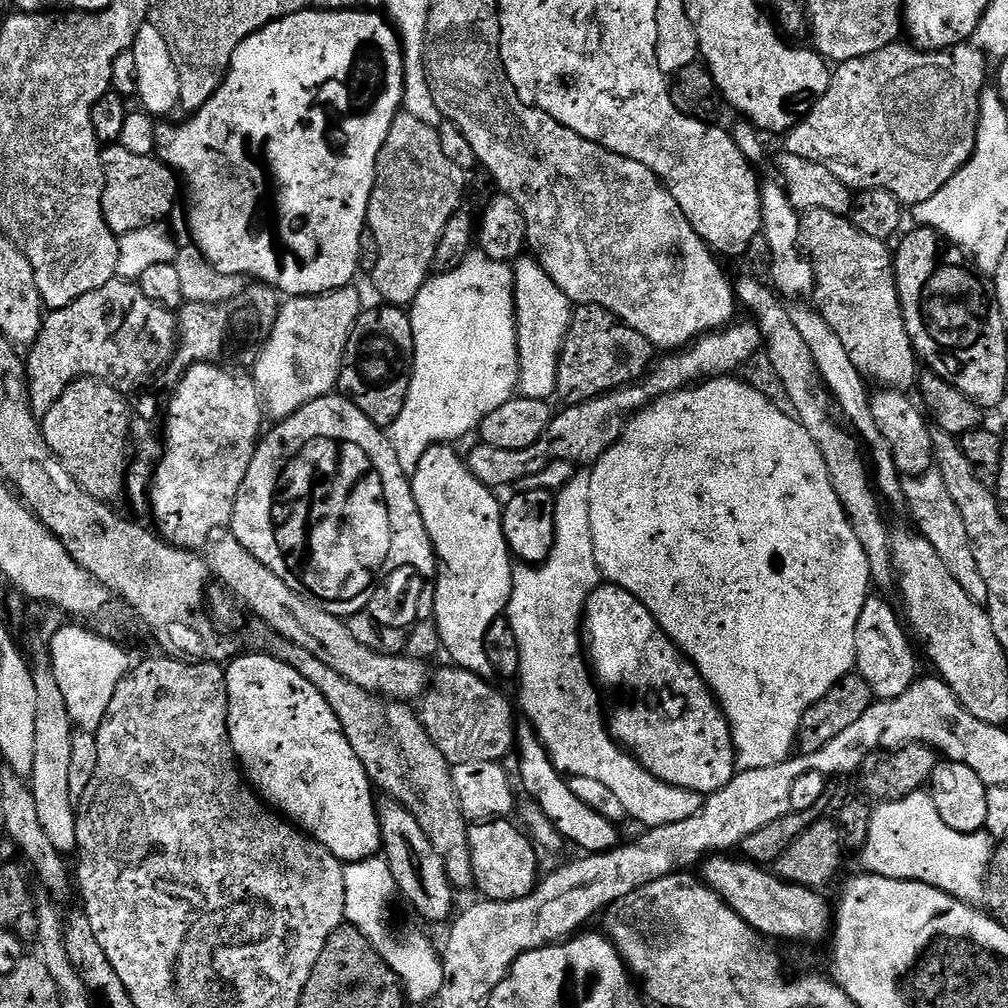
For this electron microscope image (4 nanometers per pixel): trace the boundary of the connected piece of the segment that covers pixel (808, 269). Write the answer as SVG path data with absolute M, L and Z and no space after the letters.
M779 182L765 183L760 189L762 206L762 234L770 246L770 284L781 297L808 298L815 293L816 275L812 261L808 259L800 239L801 213L790 202L784 192L784 185Z

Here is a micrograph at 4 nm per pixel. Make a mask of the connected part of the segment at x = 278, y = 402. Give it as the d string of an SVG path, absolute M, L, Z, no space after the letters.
M349 286L322 296L294 296L281 303L274 330L254 365L256 388L273 421L293 416L299 408L329 395L339 385L348 340L362 311L354 289Z

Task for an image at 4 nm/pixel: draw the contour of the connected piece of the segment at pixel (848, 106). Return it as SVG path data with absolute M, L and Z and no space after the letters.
M897 42L874 54L845 60L833 71L830 86L824 97L816 103L814 110L810 110L810 114L804 117L791 132L787 133L786 151L796 154L798 158L806 158L810 162L818 162L822 166L826 166L826 170L830 170L830 174L834 174L846 187L853 190L881 188L897 196L901 205L904 206L915 206L926 202L926 198L934 198L934 194L938 194L938 190L942 190L942 186L946 186L946 182L950 182L950 178L954 178L954 174L958 174L958 170L962 170L962 166L966 166L966 162L974 154L980 129L980 99L986 90L987 84L984 83L987 80L989 83L990 80L988 63L990 60L986 53L972 42L955 44L953 48L943 48L941 52L925 52L911 43Z

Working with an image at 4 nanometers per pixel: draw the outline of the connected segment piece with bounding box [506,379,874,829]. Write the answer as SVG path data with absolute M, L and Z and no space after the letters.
M735 380L704 382L682 392L663 396L661 400L653 400L647 408L642 409L628 423L628 428L620 441L610 450L606 450L606 454L602 454L602 458L596 461L596 473L593 476L588 470L577 471L572 480L555 493L556 537L548 561L539 566L516 566L512 569L512 593L506 609L506 619L510 626L514 626L516 656L520 661L519 711L522 716L524 711L524 716L528 719L525 721L536 729L540 740L546 746L548 757L561 774L568 778L577 776L594 778L595 781L602 782L620 799L622 806L626 806L628 817L644 824L645 829L670 826L676 822L686 822L686 818L694 818L694 814L702 810L705 797L701 793L688 792L684 788L672 788L666 782L654 778L632 757L627 748L617 744L612 737L606 723L606 708L604 712L603 706L600 705L600 696L596 693L597 685L594 683L594 676L586 659L586 649L582 643L584 607L590 594L602 583L600 572L607 583L625 588L627 592L634 594L634 598L638 598L638 602L642 602L642 606L646 606L646 610L650 610L661 630L692 661L702 679L708 683L712 695L724 711L724 717L730 721L732 745L736 748L736 763L743 770L762 770L766 766L781 764L782 761L789 759L797 747L800 723L806 710L810 710L814 702L821 700L842 677L853 675L856 666L854 634L858 630L858 617L862 615L860 608L866 606L874 588L866 550L862 550L862 542L858 542L858 534L854 534L846 510L830 482L826 458L822 458L822 450L814 446L814 438L806 434L795 415L775 408L758 389Z

